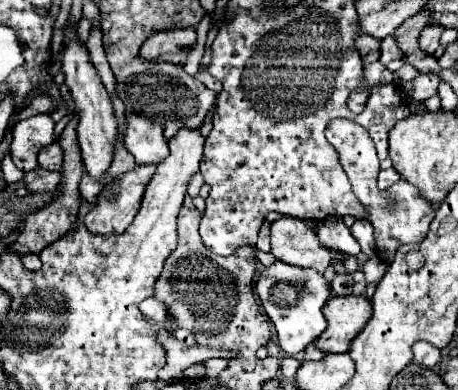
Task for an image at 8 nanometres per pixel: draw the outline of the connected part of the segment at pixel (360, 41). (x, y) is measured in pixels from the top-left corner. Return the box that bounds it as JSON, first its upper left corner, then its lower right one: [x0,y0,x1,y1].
[355,36,381,64]

